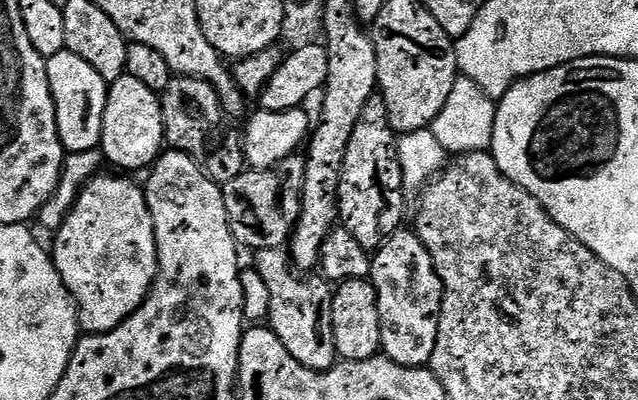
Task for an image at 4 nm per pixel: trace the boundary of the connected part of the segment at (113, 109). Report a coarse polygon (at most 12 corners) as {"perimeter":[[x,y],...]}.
{"perimeter":[[110,81],[101,153],[150,169],[165,148],[163,106],[145,82]]}

